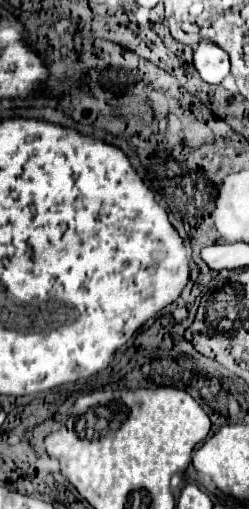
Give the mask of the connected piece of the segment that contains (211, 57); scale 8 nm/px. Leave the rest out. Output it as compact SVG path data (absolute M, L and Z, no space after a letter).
M202 38L194 50L194 68L208 84L222 84L230 74L228 54L212 40Z

